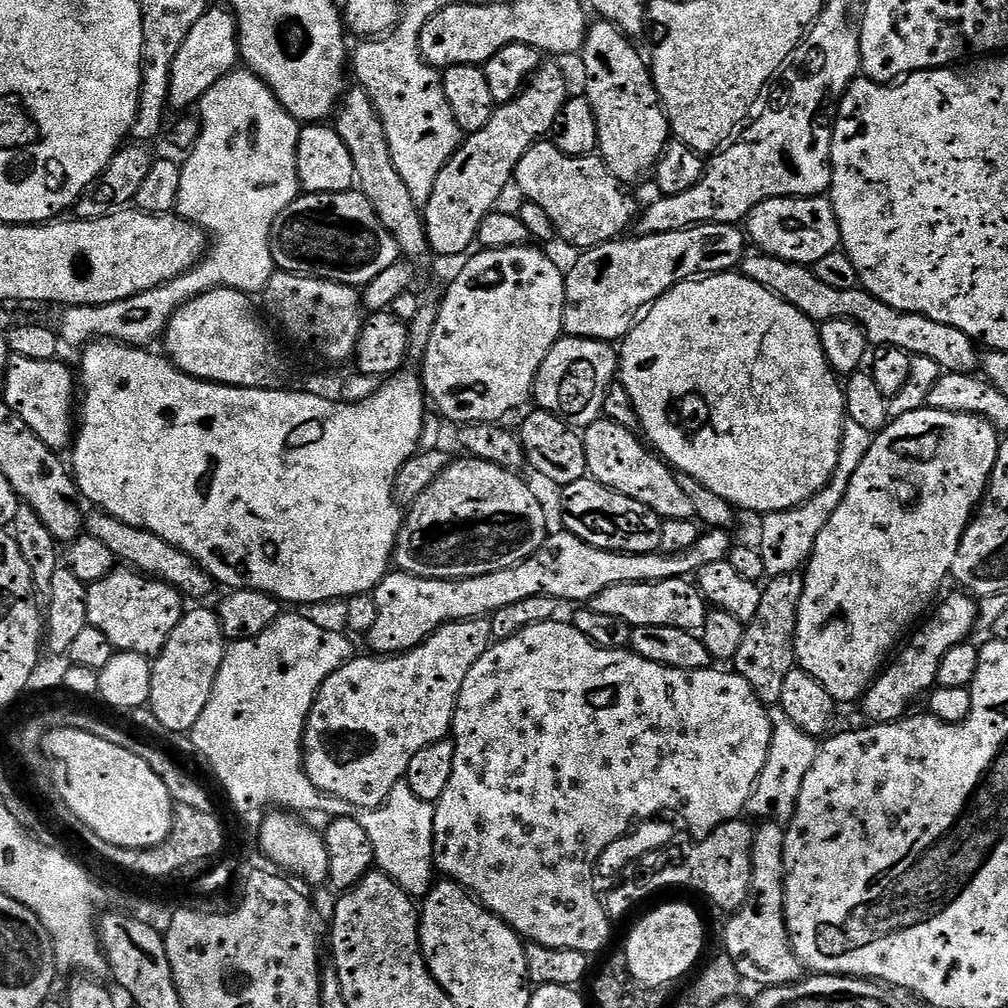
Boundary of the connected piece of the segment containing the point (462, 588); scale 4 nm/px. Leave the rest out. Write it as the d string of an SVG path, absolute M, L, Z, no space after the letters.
M713 528L705 531L701 535L700 539L696 541L693 548L688 548L684 552L678 552L675 554L657 554L656 552L647 552L646 554L634 554L633 552L607 552L601 548L595 548L590 546L582 538L578 538L574 533L567 530L559 530L560 532L553 531L545 540L544 545L538 549L530 558L526 558L521 564L515 564L510 566L506 570L498 570L497 572L491 572L490 574L482 574L481 576L471 576L470 578L462 578L461 580L439 580L438 578L422 578L421 576L415 576L409 572L402 572L399 570L389 571L387 576L382 578L382 582L374 589L374 597L377 604L377 617L375 619L374 626L370 627L367 632L366 641L373 653L377 656L400 656L404 652L414 650L418 645L422 643L426 638L430 638L440 628L444 628L448 624L456 624L460 620L479 620L481 618L491 617L493 612L502 610L502 606L510 606L513 602L522 602L526 598L534 598L535 596L553 596L558 601L567 602L567 600L584 600L580 602L590 602L598 594L602 594L602 590L606 590L610 586L618 586L619 584L625 584L626 582L658 582L659 580L679 580L681 578L691 577L693 574L699 573L702 566L710 566L710 562L722 562L728 559L728 552L732 549L734 543L733 537L728 537L729 533L722 528Z

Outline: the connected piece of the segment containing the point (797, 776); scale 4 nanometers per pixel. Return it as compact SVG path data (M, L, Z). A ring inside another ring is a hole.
M769 707L768 717L772 723L770 750L766 754L766 766L762 766L756 789L748 799L746 812L756 822L787 825L794 818L798 794L802 794L802 782L806 782L806 774L810 774L810 766L814 766L814 758L818 758L820 744L817 737L798 730L798 726L790 722L790 714L786 714L783 708Z

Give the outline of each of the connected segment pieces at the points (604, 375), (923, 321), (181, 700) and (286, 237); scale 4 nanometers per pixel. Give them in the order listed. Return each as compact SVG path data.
M565 335L557 340L556 345L546 354L546 362L534 378L531 399L536 400L535 407L541 412L554 414L562 422L577 430L589 428L595 420L601 419L608 388L618 376L618 352L611 343L602 340L587 340L581 336Z
M752 250L745 255L738 269L739 275L758 282L758 286L766 286L775 296L781 296L790 306L794 306L806 318L822 325L827 320L853 320L864 331L869 345L876 348L897 348L909 356L934 358L944 372L954 374L972 374L981 367L982 356L976 348L977 341L954 326L946 326L946 322L934 322L934 318L926 318L922 314L899 312L886 302L874 298L858 286L854 290L837 290L825 286L812 273L811 267L802 264L791 264L782 258L774 258L765 252Z
M204 606L193 607L196 608L193 612L192 609L185 611L160 655L152 660L148 704L152 708L153 718L168 732L191 733L202 710L206 710L206 702L210 702L216 675L222 668L226 641L219 615L213 609L211 612L208 608L200 607Z
M358 190L310 192L297 196L274 222L270 254L281 272L333 280L355 289L374 282L382 270L390 270L402 256L390 230L378 222L374 206L370 206Z

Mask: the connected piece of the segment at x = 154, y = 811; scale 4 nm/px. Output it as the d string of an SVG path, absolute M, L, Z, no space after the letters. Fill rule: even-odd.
M66 728L55 729L43 737L43 752L54 786L66 806L82 823L90 826L98 838L119 848L156 848L167 842L174 821L174 794L166 790L166 782L162 782L162 778L158 778L158 774L154 774L138 754L130 754L130 750L114 746L112 740L94 738L94 734Z

